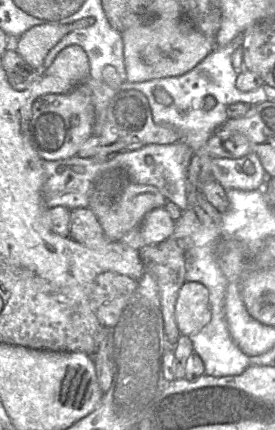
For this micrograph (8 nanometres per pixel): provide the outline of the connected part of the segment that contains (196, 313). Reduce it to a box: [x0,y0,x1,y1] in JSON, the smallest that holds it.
[175,282,211,334]

